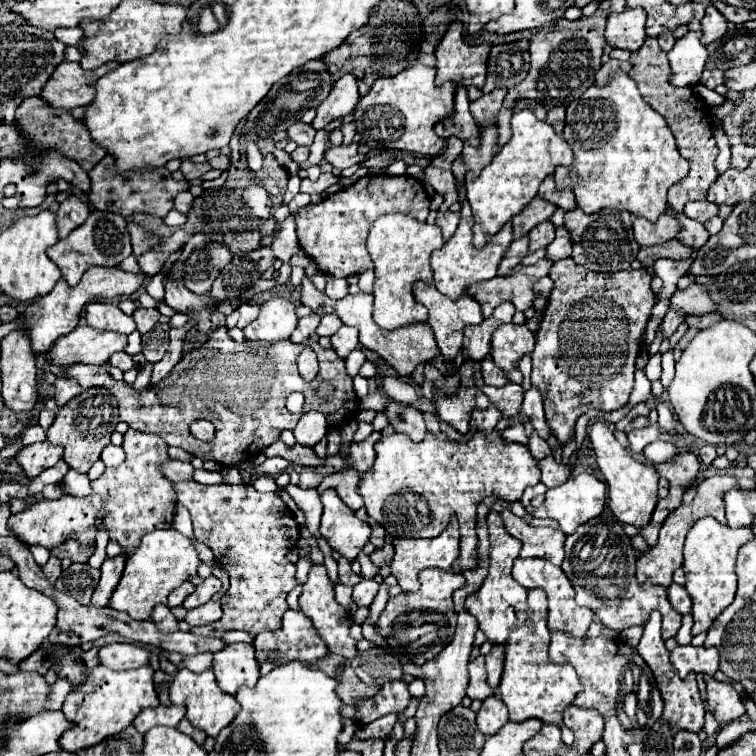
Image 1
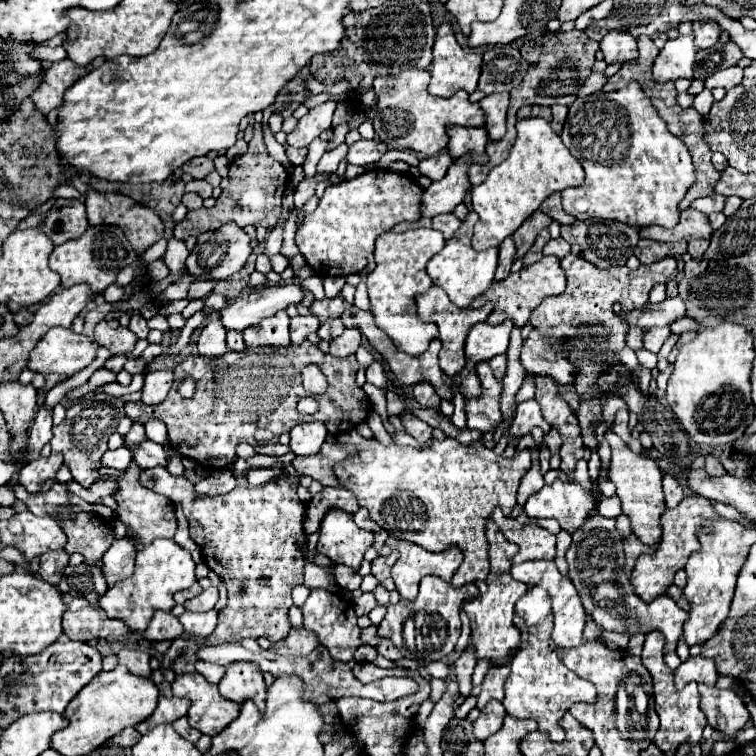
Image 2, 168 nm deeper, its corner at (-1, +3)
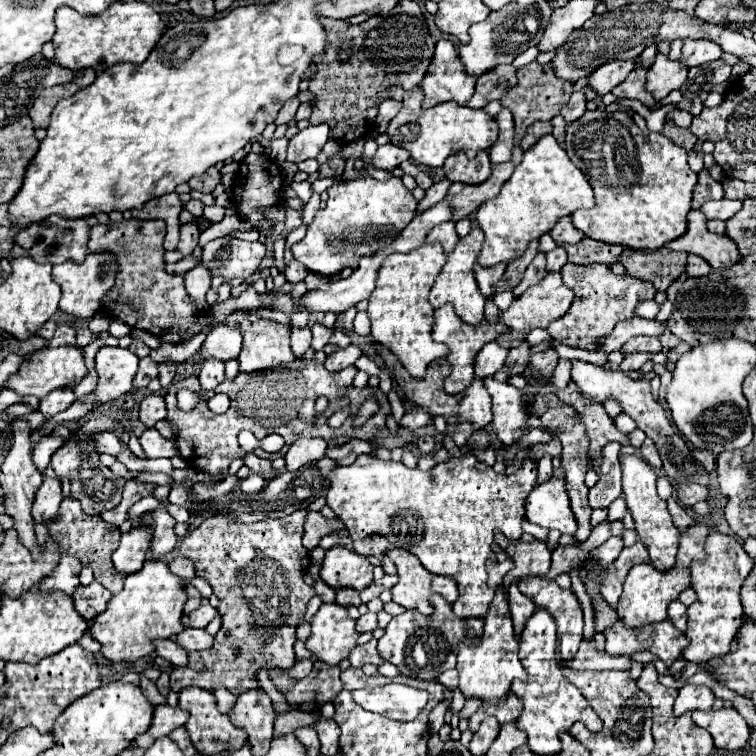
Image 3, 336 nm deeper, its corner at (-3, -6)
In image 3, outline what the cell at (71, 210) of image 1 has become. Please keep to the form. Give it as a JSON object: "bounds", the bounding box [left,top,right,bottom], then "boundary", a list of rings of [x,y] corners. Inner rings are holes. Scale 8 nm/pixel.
{"bounds":[14,216,90,264],"boundary":[[[48,216],[42,222],[34,222],[28,228],[24,228],[14,242],[20,244],[24,250],[28,250],[28,254],[34,256],[36,262],[48,262],[48,264],[60,264],[64,260],[84,260],[84,256],[88,254],[88,234],[90,234],[90,226],[84,218],[64,218],[64,216]]]}

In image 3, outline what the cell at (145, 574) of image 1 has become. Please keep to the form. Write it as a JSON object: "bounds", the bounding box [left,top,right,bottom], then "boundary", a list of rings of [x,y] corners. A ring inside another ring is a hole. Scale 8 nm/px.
{"bounds":[90,560,186,662],"boundary":[[[146,560],[144,568],[132,576],[126,576],[120,594],[108,600],[108,608],[92,622],[90,634],[102,644],[102,656],[112,662],[134,662],[150,654],[152,640],[172,638],[182,626],[182,606],[186,600],[186,580],[170,572],[170,566],[160,560]]]}

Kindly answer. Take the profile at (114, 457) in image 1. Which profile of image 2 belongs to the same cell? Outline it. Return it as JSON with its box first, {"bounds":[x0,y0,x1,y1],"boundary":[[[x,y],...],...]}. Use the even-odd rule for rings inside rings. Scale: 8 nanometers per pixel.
{"bounds":[102,447,132,471],"boundary":[[[120,447],[120,449],[114,449],[114,451],[106,451],[104,457],[102,457],[102,465],[106,467],[114,467],[118,471],[126,469],[132,461],[132,453],[126,449],[126,447]]]}

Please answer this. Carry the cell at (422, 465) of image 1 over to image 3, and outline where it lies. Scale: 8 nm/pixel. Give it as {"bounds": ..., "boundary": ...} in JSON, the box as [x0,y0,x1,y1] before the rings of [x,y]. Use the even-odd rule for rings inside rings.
{"bounds":[326,454,536,618],"boundary":[[[360,454],[354,464],[350,466],[336,466],[330,474],[330,490],[326,494],[326,504],[336,512],[336,516],[346,524],[346,530],[348,534],[354,538],[366,538],[370,534],[380,534],[384,538],[388,538],[396,548],[404,548],[408,552],[412,552],[414,556],[418,556],[418,560],[422,562],[422,566],[428,570],[428,572],[434,572],[434,574],[442,574],[442,576],[452,576],[456,582],[458,582],[458,600],[452,604],[454,608],[454,614],[458,618],[470,618],[470,616],[484,616],[488,612],[488,604],[492,602],[494,598],[494,590],[488,586],[488,572],[486,572],[486,560],[488,560],[488,554],[490,554],[490,546],[494,542],[494,530],[500,530],[504,536],[508,538],[514,538],[518,540],[522,536],[522,528],[520,528],[520,522],[522,522],[522,516],[524,516],[524,500],[526,496],[532,492],[534,484],[536,484],[536,464],[534,460],[525,458],[521,467],[516,474],[508,476],[508,474],[496,474],[492,466],[480,462],[476,456],[462,456],[462,458],[450,458],[448,462],[438,462],[434,468],[430,470],[418,470],[418,468],[408,468],[404,466],[402,462],[394,462],[394,460],[380,460],[376,456],[370,456],[370,454]]]}

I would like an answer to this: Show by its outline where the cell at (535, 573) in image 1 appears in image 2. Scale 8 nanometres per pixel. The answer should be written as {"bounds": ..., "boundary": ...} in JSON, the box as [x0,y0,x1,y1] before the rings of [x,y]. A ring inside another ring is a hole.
{"bounds":[512,561,586,649],"boundary":[[[526,561],[526,563],[520,563],[520,565],[512,565],[512,577],[516,581],[522,581],[526,583],[528,587],[534,587],[534,585],[540,585],[548,591],[550,599],[552,599],[552,609],[554,609],[554,631],[552,631],[552,639],[558,647],[562,649],[572,649],[572,647],[578,647],[582,643],[582,629],[586,625],[586,613],[584,613],[584,607],[582,607],[582,601],[580,601],[580,595],[578,591],[574,589],[572,581],[564,575],[560,575],[560,571],[556,569],[556,563],[554,561]]]}

